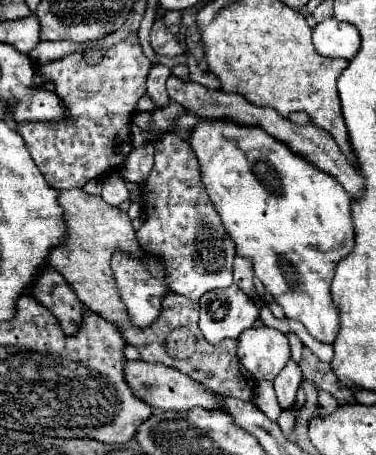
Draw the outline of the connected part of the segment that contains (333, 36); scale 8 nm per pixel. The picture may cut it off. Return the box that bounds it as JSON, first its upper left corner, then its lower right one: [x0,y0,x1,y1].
[313,16,359,60]

